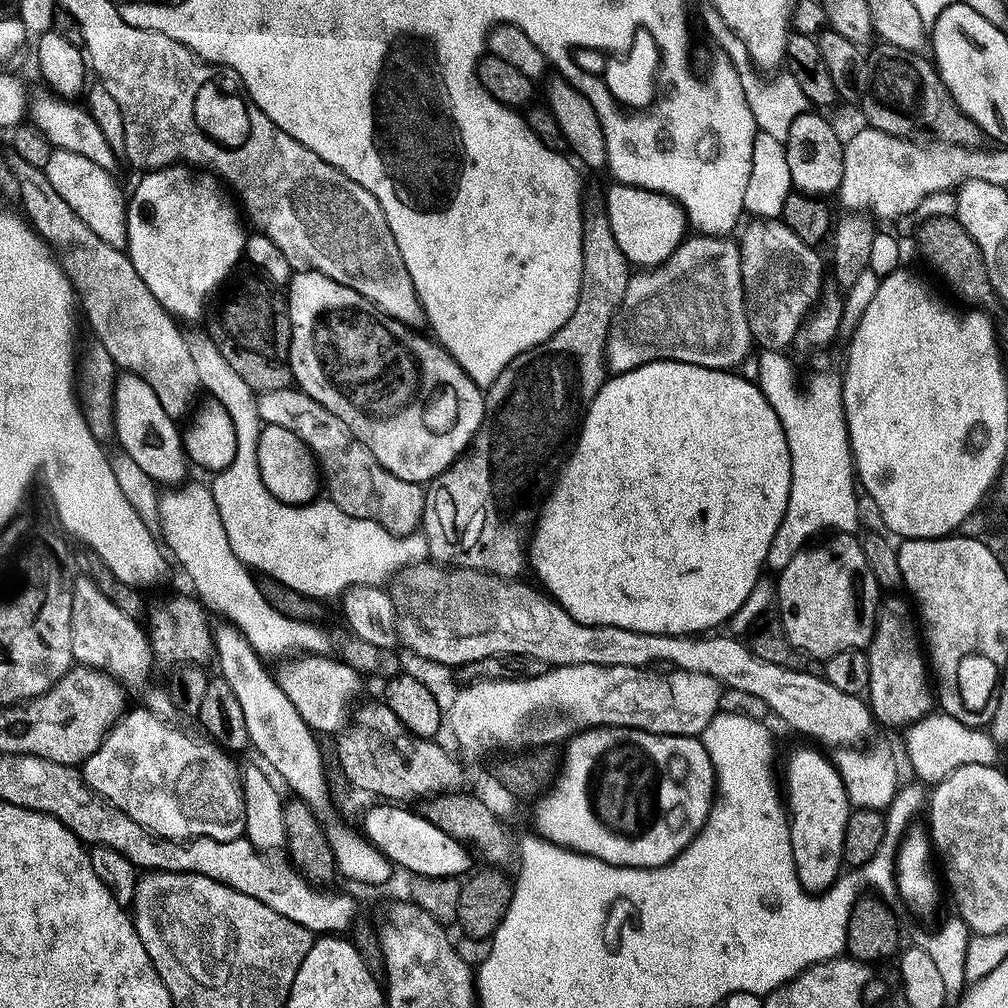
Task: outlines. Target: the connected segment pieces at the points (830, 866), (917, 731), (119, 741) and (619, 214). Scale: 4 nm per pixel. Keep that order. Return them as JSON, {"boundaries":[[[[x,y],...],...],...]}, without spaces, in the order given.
{"boundaries":[[[[816,746],[800,748],[788,760],[788,769],[782,772],[782,788],[786,793],[786,811],[788,813],[788,829],[792,853],[796,863],[796,873],[800,884],[806,892],[813,894],[822,892],[831,884],[840,879],[845,867],[843,858],[843,835],[846,834],[848,816],[853,812],[853,805],[848,802],[848,795],[844,789],[844,779],[838,774],[835,763],[828,760],[819,752]]],[[[943,712],[929,713],[918,722],[909,725],[904,735],[906,754],[911,768],[917,775],[915,777],[928,786],[935,786],[942,778],[948,777],[964,765],[994,766],[998,762],[996,760],[1000,746],[990,736],[989,731],[970,728]]],[[[141,706],[133,710],[125,711],[124,715],[109,728],[104,736],[104,741],[90,754],[90,758],[82,765],[82,775],[84,781],[91,786],[98,795],[113,804],[122,814],[126,814],[138,822],[147,832],[152,832],[155,836],[164,836],[167,840],[194,840],[197,836],[205,836],[211,840],[239,840],[245,835],[244,830],[244,791],[242,789],[242,778],[238,773],[238,768],[232,765],[232,759],[221,747],[218,747],[211,739],[203,738],[199,740],[196,736],[191,736],[188,732],[179,732],[176,728],[168,725],[167,719],[161,718],[147,707]]],[[[612,182],[604,196],[602,207],[608,213],[610,230],[614,230],[614,242],[626,254],[629,265],[655,268],[686,239],[684,209],[666,193],[642,189],[633,184]]]]}

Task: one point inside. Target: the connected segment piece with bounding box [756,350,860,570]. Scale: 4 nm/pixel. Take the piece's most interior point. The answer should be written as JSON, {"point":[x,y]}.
{"point":[821,495]}

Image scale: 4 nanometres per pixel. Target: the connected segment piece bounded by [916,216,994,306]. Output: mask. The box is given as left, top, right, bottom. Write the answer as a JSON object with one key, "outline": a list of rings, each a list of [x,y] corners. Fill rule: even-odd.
{"outline":[[[934,216],[925,219],[916,232],[916,244],[920,247],[922,255],[928,259],[928,264],[936,268],[936,272],[961,296],[969,300],[969,305],[984,306],[989,299],[993,299],[992,283],[988,281],[986,266],[974,238],[966,234],[966,230],[955,218],[947,216]]]}

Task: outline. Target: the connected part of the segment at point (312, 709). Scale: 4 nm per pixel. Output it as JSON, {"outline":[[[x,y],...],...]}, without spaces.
{"outline":[[[296,654],[285,659],[285,664],[274,672],[276,681],[282,686],[282,694],[294,702],[294,710],[298,710],[302,722],[316,734],[339,733],[349,723],[352,699],[364,688],[361,673],[345,664],[343,659],[331,660],[330,657],[328,654]]]}

